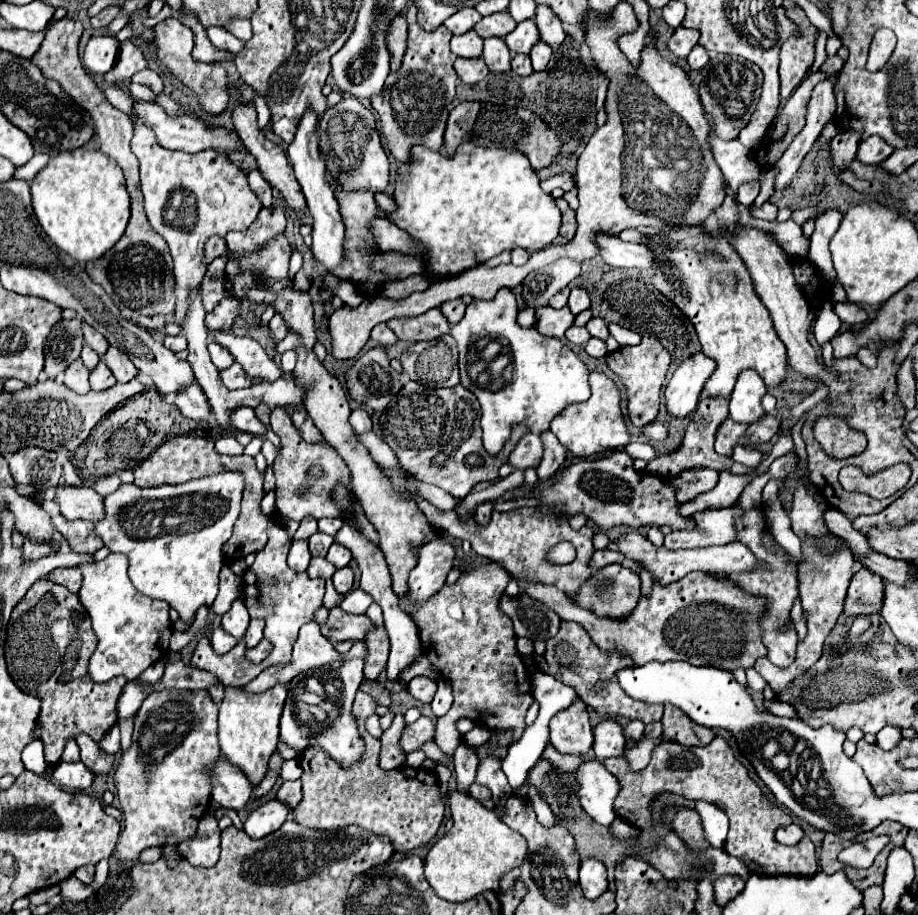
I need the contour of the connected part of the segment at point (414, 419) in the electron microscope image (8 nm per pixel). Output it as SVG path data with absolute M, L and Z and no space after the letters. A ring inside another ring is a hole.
M408 381L380 415L380 429L384 441L394 449L408 473L454 497L468 495L480 481L498 479L498 467L506 463L520 435L528 433L524 425L514 425L504 449L498 455L490 455L482 445L480 403L476 403L476 397L468 389L460 385L452 389L432 389L414 381Z

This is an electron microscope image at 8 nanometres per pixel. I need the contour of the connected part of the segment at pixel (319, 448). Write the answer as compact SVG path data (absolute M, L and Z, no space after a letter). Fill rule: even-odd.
M282 405L282 407L274 407L272 415L270 415L270 425L272 431L282 439L282 453L280 457L274 461L274 475L276 475L276 511L292 521L300 521L304 517L314 517L314 519L322 519L322 517L338 517L340 515L340 507L336 507L332 503L332 499L328 499L328 491L332 491L332 483L344 483L348 489L350 487L350 473L346 463L342 461L342 457L338 455L338 451L326 441L326 443L308 443L302 439L300 431L296 429L296 425L292 423L290 413L296 409L296 405ZM312 467L322 467L322 477L316 479L314 487L304 489L304 481L308 479L308 473Z

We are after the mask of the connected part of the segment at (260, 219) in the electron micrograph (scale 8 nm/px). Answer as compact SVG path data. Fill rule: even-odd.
M268 207L258 213L256 221L252 223L252 227L248 227L248 231L228 233L226 243L228 249L232 251L232 259L238 261L252 251L260 251L260 247L264 247L270 239L284 235L284 231L286 231L286 217L282 209Z

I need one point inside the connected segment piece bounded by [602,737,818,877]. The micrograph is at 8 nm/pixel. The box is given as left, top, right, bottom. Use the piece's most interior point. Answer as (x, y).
(712, 773)

